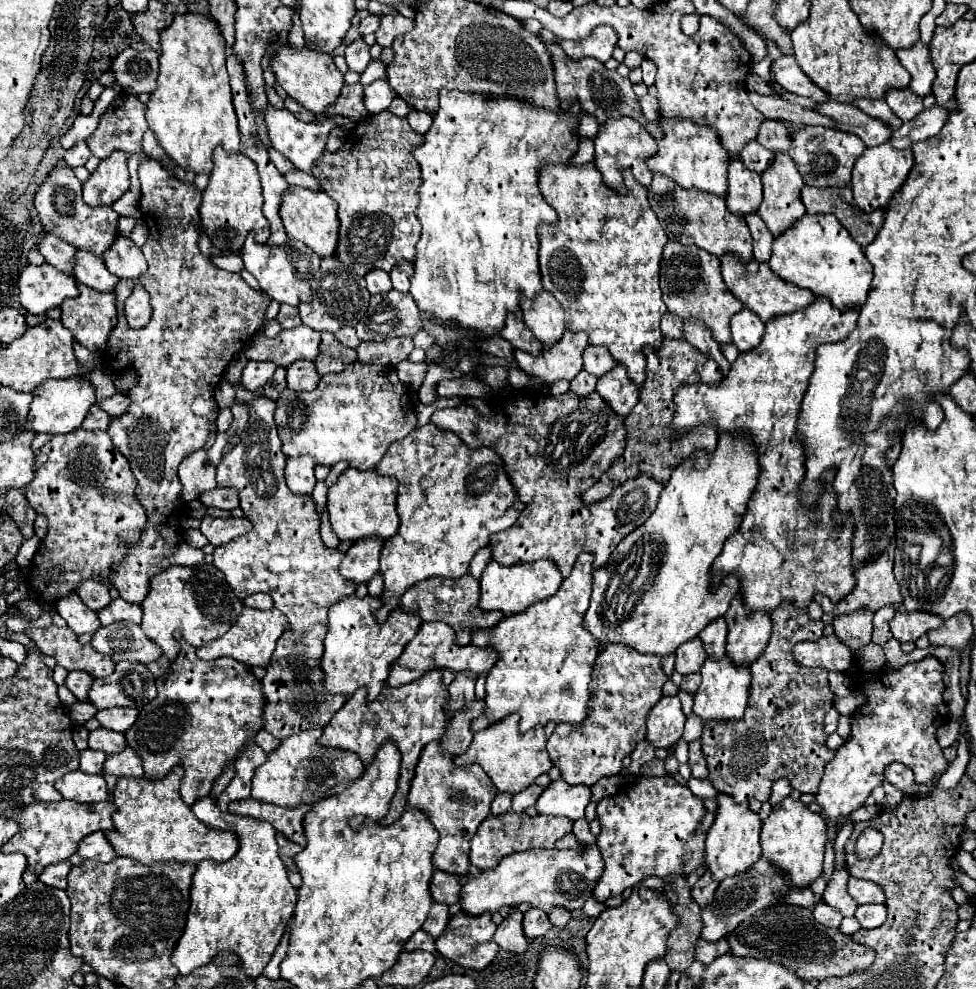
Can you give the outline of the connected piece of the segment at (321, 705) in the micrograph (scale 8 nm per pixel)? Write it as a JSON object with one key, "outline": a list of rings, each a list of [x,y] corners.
{"outline":[[[240,351],[234,355],[234,359],[230,361],[224,373],[224,379],[230,381],[230,385],[236,391],[236,403],[250,405],[250,421],[240,435],[240,443],[220,459],[216,467],[216,481],[218,481],[218,487],[236,487],[240,491],[240,507],[244,511],[244,517],[252,521],[254,529],[248,535],[242,535],[234,541],[216,547],[214,565],[224,573],[228,585],[234,589],[234,593],[238,593],[239,599],[244,599],[254,593],[268,593],[274,599],[274,607],[288,617],[290,625],[286,633],[282,633],[282,637],[278,639],[274,657],[270,665],[266,667],[266,677],[262,679],[262,691],[264,691],[264,701],[266,701],[264,703],[264,729],[282,741],[306,729],[324,729],[330,723],[332,715],[346,701],[346,697],[330,697],[330,693],[326,693],[320,687],[320,679],[322,679],[320,659],[322,659],[322,641],[326,635],[328,607],[342,601],[344,597],[354,595],[356,585],[346,581],[338,571],[344,553],[340,553],[338,549],[326,549],[322,545],[320,517],[316,513],[314,499],[294,495],[286,487],[286,481],[284,481],[286,457],[280,453],[282,443],[280,443],[280,437],[276,433],[276,423],[274,423],[276,403],[270,401],[268,397],[262,397],[260,393],[250,393],[248,389],[240,385],[240,375],[246,363],[248,359]]]}

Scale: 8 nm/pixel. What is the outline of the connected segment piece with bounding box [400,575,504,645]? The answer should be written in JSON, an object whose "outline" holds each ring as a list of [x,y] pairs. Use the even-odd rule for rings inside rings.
{"outline":[[[438,577],[426,579],[420,585],[410,587],[402,601],[400,607],[406,613],[416,613],[422,621],[444,621],[452,627],[454,639],[458,645],[468,645],[470,643],[470,631],[474,629],[490,629],[496,625],[504,615],[498,611],[480,611],[478,609],[478,599],[480,599],[480,585],[474,577],[460,577],[458,581],[442,581]],[[444,583],[454,583],[454,585],[444,585]]]}

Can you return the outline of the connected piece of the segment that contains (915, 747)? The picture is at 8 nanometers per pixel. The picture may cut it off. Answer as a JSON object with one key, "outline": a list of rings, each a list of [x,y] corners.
{"outline":[[[834,635],[822,637],[818,641],[804,641],[798,647],[794,647],[792,653],[794,653],[796,663],[800,663],[804,667],[826,667],[830,671],[842,671],[842,673],[850,671],[851,683],[853,685],[858,683],[858,690],[864,691],[866,697],[868,697],[868,701],[852,713],[852,737],[848,741],[844,741],[844,745],[836,751],[836,757],[826,765],[818,793],[814,795],[816,803],[822,807],[820,815],[826,823],[834,823],[836,827],[840,827],[844,823],[844,819],[840,819],[840,817],[848,817],[852,811],[860,809],[864,805],[866,797],[870,795],[870,791],[883,784],[884,769],[892,761],[904,763],[904,761],[908,761],[908,755],[912,755],[910,757],[910,765],[912,765],[912,759],[918,757],[920,753],[924,753],[924,755],[932,757],[932,761],[928,761],[928,763],[946,765],[946,759],[942,757],[942,751],[938,749],[938,741],[936,741],[936,719],[946,719],[943,715],[948,715],[949,712],[944,699],[942,699],[944,669],[942,669],[942,663],[934,655],[928,655],[922,661],[916,661],[916,663],[908,663],[908,665],[904,665],[902,669],[896,669],[896,671],[882,670],[882,672],[878,671],[875,674],[871,672],[871,675],[866,673],[865,678],[864,672],[860,674],[856,668],[855,653],[850,653],[846,649],[846,645],[842,645],[838,641],[838,637],[834,637]]]}

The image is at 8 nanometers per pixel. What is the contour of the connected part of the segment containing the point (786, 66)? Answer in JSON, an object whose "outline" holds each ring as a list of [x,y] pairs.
{"outline":[[[788,55],[788,57],[780,57],[772,63],[772,73],[776,77],[776,83],[780,87],[784,87],[786,91],[790,93],[796,93],[796,95],[802,95],[802,97],[810,97],[818,103],[826,101],[826,93],[822,93],[822,89],[818,89],[808,77],[806,73],[802,73],[802,69],[796,65],[794,57]]]}

